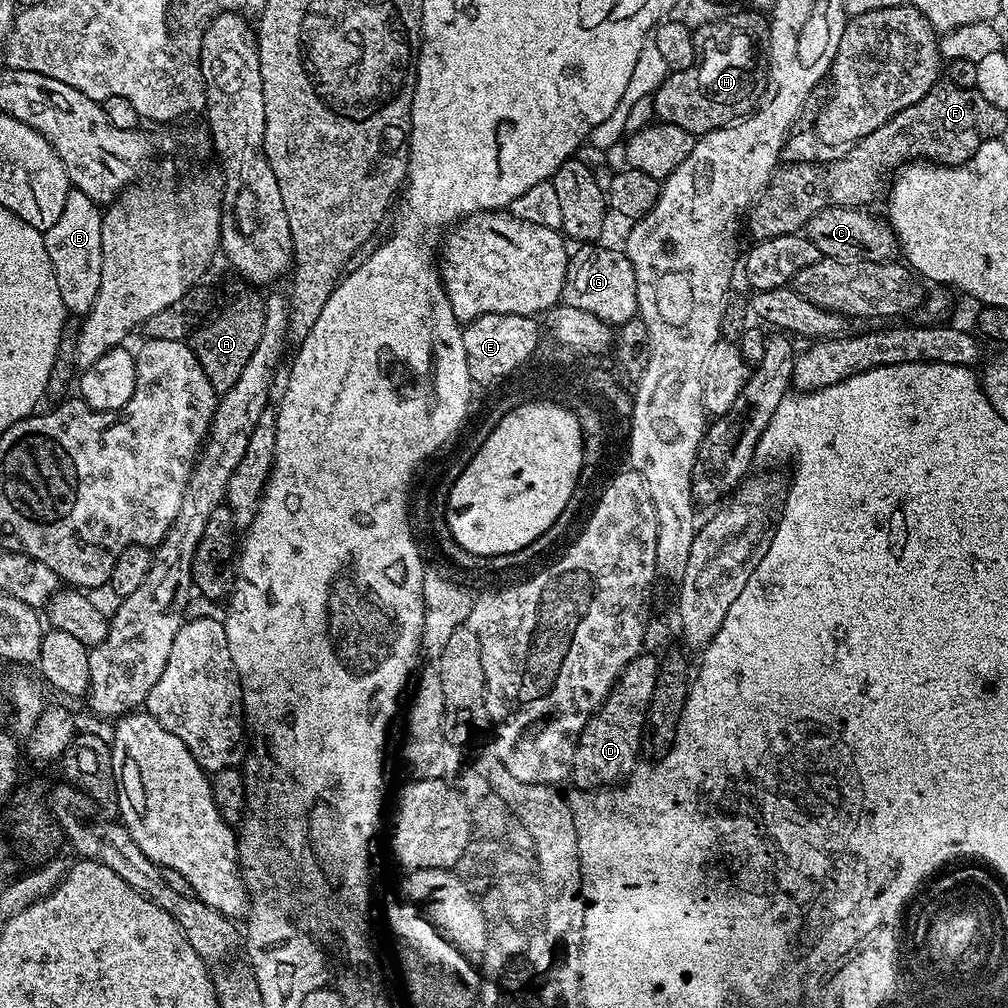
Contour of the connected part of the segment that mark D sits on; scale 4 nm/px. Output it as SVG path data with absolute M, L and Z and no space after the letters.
M641 654L629 662L628 668L620 675L612 693L604 705L592 715L588 725L576 744L576 757L572 763L571 779L576 780L580 790L607 790L636 771L642 756L644 723L650 710L650 698L654 698L654 686L658 682L661 661L649 654Z

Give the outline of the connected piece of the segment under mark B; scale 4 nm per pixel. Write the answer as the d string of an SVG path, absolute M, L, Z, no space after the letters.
M69 191L66 206L62 206L62 214L58 214L58 222L45 230L46 254L50 254L50 266L54 270L54 278L58 278L58 294L62 294L65 313L72 312L77 318L87 316L92 308L94 298L98 294L98 286L102 282L102 215L101 205L94 203L89 196L81 192Z

